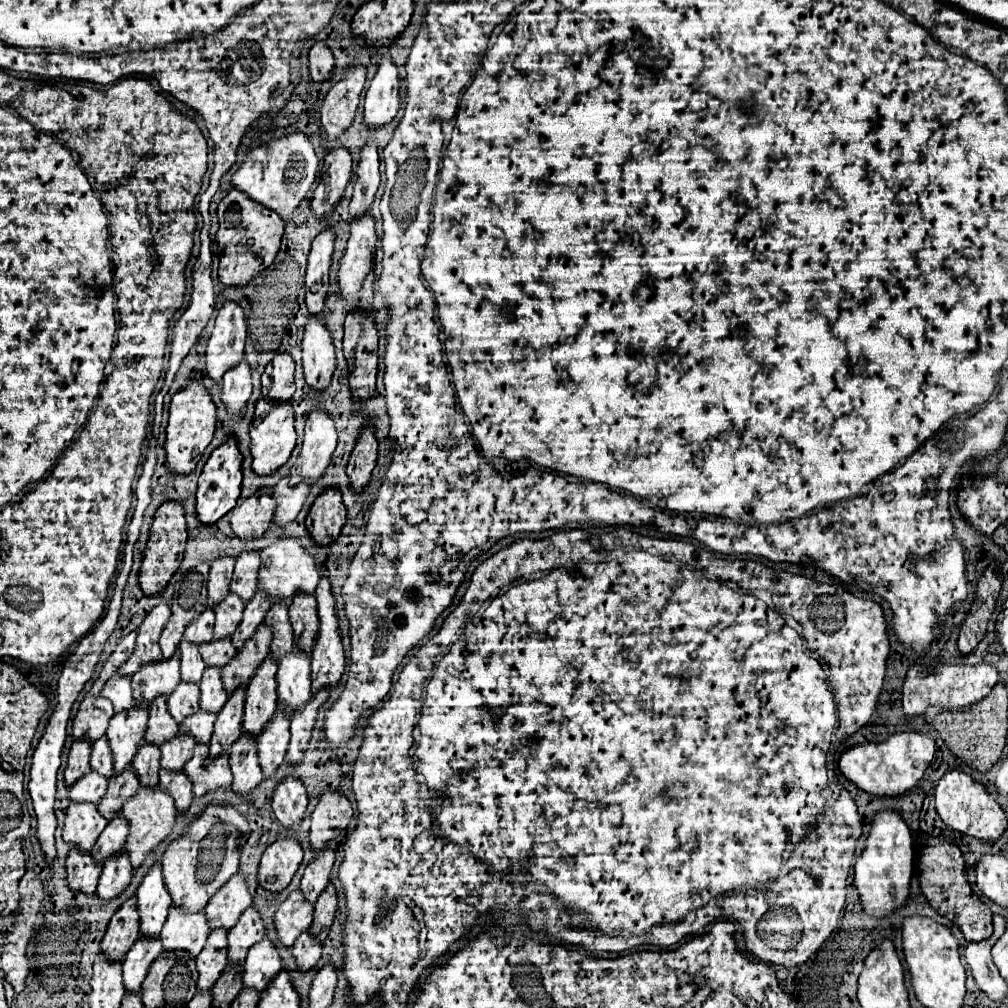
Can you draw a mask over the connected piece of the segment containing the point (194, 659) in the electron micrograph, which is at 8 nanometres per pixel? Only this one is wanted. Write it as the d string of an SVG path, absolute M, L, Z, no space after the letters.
M183 640L183 644L179 646L179 660L181 660L183 682L201 682L205 664L199 656L199 650L191 648L191 644L187 644L187 640Z

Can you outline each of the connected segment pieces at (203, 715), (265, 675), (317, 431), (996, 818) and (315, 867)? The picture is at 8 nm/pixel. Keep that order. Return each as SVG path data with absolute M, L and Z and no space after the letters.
M199 710L195 716L189 716L187 720L183 720L179 730L181 730L181 734L191 734L199 744L209 744L215 718L217 716L211 716L211 712Z
M267 658L251 678L251 684L247 686L247 700L243 714L245 734L259 736L259 732L263 732L265 724L271 722L273 714L277 712L275 674L277 674L277 662L273 658Z
M313 412L305 424L305 440L297 456L297 462L291 468L289 486L293 488L301 482L315 484L329 466L335 446L337 432L333 420L325 412Z
M961 770L947 772L935 786L935 810L939 818L955 832L973 836L983 842L999 840L1007 830L1007 818L1001 806L993 800L983 784L977 784L971 776Z
M325 850L317 860L313 860L305 868L305 874L301 878L299 890L303 892L303 896L305 896L305 900L309 904L315 904L319 894L327 888L329 874L331 874L331 868L333 868L333 860L335 860L335 852L333 850Z

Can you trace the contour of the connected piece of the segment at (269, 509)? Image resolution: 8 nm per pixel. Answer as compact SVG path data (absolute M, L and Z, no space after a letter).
M263 490L247 500L243 500L231 516L231 528L241 540L261 538L275 512L275 500L271 498L271 490Z

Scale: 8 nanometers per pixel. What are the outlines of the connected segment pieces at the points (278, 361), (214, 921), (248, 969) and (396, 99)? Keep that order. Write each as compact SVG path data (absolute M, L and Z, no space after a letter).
M275 354L261 376L261 398L271 402L289 402L295 392L295 362L289 354Z
M235 874L219 892L211 898L211 904L207 904L207 922L209 930L225 928L231 930L237 922L239 916L251 906L251 894L249 888L243 880L243 876Z
M265 938L251 952L243 964L243 988L253 988L259 994L267 990L269 982L281 972L281 958L277 948Z
M383 58L381 66L365 94L365 124L371 130L383 128L389 124L399 110L401 94L399 94L399 76L397 76L397 66L389 60Z

